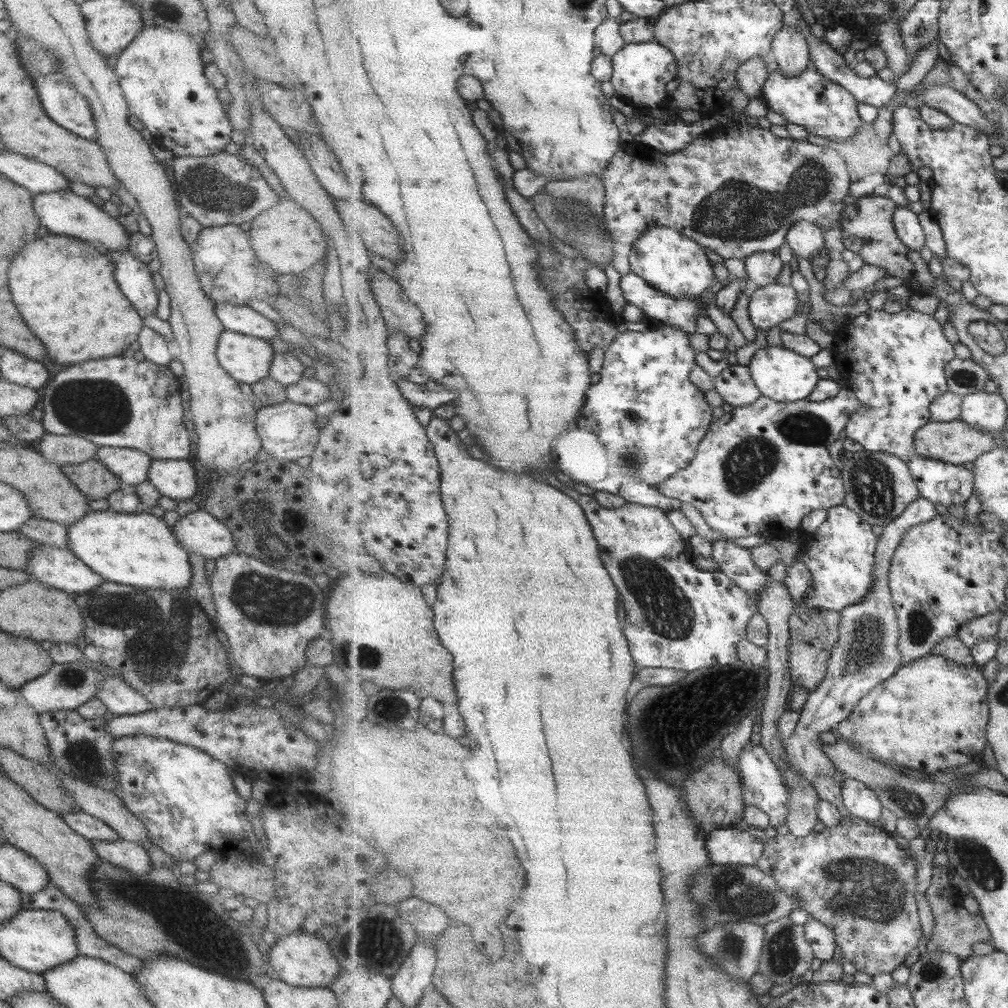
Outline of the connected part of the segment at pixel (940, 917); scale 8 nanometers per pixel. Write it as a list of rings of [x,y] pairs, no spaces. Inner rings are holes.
[[[949,864],[935,867],[931,884],[925,892],[928,904],[936,916],[934,934],[927,944],[927,950],[951,952],[960,956],[962,962],[965,963],[974,956],[974,946],[978,942],[989,943],[993,941],[993,938],[982,915],[971,915],[963,907],[961,890],[951,884],[953,873]]]

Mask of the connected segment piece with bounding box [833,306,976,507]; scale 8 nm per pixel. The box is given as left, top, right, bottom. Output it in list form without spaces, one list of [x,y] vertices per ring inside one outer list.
[[[908,306],[896,313],[881,309],[870,310],[847,320],[834,334],[833,363],[846,383],[856,392],[861,406],[851,415],[844,432],[847,439],[858,442],[871,452],[888,452],[902,458],[911,469],[921,496],[935,504],[948,507],[951,504],[964,506],[976,490],[973,470],[936,458],[920,455],[916,449],[916,432],[932,421],[932,404],[936,398],[950,390],[946,366],[955,356],[953,343],[944,332],[944,326],[932,314],[923,314]]]

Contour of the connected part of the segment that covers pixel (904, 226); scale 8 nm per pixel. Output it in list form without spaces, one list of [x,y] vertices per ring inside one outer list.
[[[899,206],[894,214],[894,225],[901,242],[911,250],[921,253],[928,238],[921,224],[919,214],[904,206]]]

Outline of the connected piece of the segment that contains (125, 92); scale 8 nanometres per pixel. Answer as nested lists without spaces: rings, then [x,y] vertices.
[[[157,25],[152,26],[142,26],[141,30],[137,33],[137,36],[131,40],[129,46],[125,48],[117,58],[115,66],[113,66],[113,71],[115,75],[119,77],[119,87],[121,89],[122,95],[125,96],[125,101],[127,101],[127,109],[129,114],[133,115],[135,118],[142,122],[144,128],[149,130],[149,140],[155,142],[155,144],[160,144],[161,148],[168,148],[175,156],[211,156],[223,151],[225,144],[229,143],[229,136],[231,136],[231,125],[229,124],[229,119],[227,119],[227,114],[223,104],[217,99],[215,94],[216,88],[213,88],[211,84],[207,81],[204,76],[204,66],[200,58],[200,49],[198,46],[198,40],[192,36],[187,36],[186,32],[169,30]]]

